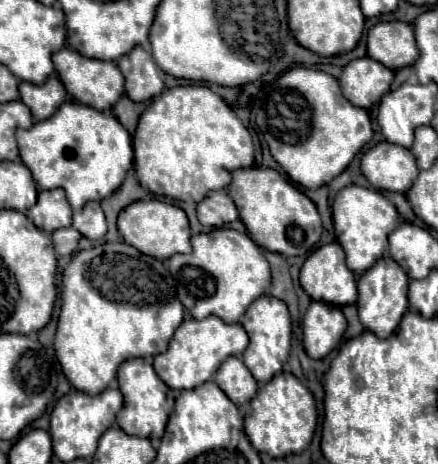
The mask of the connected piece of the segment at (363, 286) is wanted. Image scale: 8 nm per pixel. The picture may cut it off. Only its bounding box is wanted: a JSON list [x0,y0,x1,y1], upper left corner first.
[358,258,408,338]

